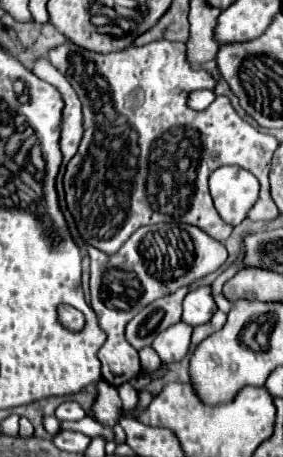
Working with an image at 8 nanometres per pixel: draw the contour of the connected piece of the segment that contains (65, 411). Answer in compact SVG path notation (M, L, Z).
M65 401L57 407L55 417L63 419L63 421L79 421L79 419L83 419L83 409L75 401Z

